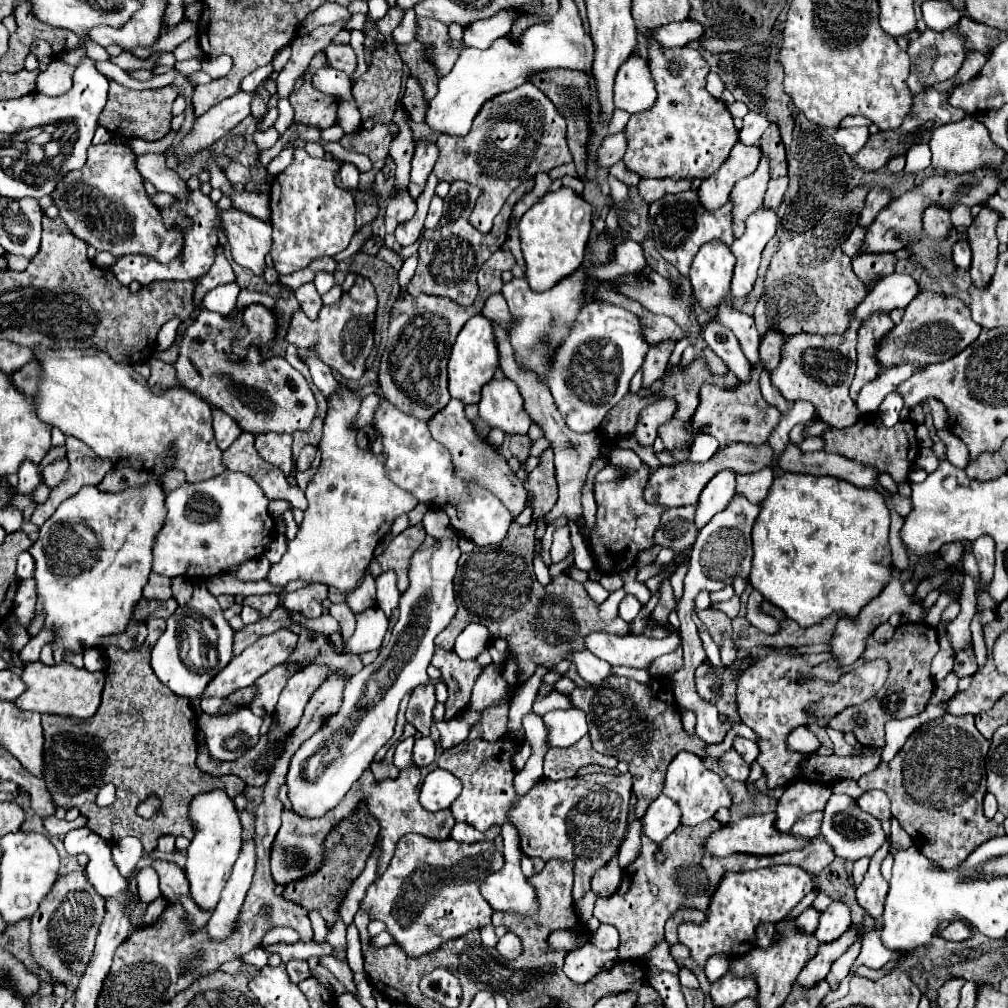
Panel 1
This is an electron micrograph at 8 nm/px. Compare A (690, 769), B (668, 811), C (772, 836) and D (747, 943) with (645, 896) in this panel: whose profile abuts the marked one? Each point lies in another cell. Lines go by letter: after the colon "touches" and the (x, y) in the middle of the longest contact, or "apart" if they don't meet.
A: touches (697, 824)
B: touches (662, 839)
C: touches (743, 853)
D: touches (752, 869)

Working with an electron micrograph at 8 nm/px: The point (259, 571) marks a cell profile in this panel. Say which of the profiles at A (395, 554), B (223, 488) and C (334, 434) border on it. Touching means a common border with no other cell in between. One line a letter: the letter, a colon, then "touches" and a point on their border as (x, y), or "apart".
A: apart
B: touches (245, 562)
C: touches (268, 571)

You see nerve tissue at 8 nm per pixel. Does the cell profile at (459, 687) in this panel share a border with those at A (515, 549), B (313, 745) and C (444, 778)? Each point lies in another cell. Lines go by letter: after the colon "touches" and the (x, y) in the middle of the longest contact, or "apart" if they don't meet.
A: touches (444, 648)
B: touches (433, 654)
C: apart

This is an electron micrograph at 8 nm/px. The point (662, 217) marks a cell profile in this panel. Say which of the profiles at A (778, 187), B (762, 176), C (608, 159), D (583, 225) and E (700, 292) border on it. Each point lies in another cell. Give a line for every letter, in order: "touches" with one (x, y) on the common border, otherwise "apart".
A: apart
B: touches (731, 219)
C: apart
D: apart
E: touches (704, 245)

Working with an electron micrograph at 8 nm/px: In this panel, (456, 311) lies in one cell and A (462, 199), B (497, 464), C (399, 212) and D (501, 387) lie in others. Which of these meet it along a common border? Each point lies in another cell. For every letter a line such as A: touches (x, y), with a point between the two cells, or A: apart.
A: touches (451, 298)
B: touches (439, 410)
C: apart
D: apart

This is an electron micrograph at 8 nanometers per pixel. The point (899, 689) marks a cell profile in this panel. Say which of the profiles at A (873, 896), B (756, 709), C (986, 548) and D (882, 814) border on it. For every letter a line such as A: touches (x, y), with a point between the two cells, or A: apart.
A: apart
B: touches (852, 670)
C: apart
D: apart

